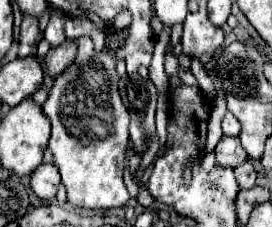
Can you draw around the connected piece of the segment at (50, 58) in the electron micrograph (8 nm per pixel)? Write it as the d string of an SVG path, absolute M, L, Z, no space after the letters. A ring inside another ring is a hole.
M65 40L59 48L53 48L47 52L45 56L45 68L49 76L59 76L65 68L69 68L69 64L73 62L73 56L77 52L75 40Z

